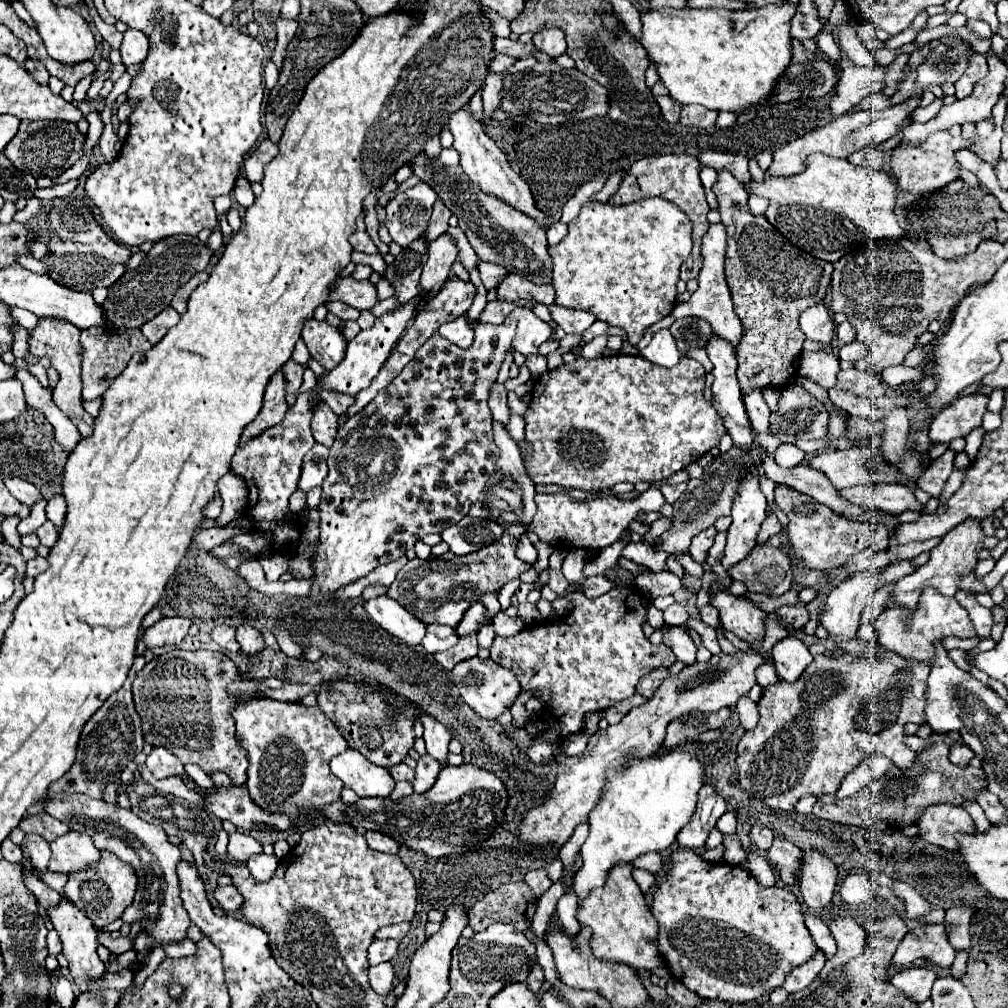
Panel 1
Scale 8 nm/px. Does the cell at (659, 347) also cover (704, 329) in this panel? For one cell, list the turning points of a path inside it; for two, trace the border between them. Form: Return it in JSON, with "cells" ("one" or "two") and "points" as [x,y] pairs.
{"cells":"two","points":[[669,329],[672,333],[672,336],[674,336],[674,338],[676,339],[677,347],[681,350],[681,353],[684,354]]}

